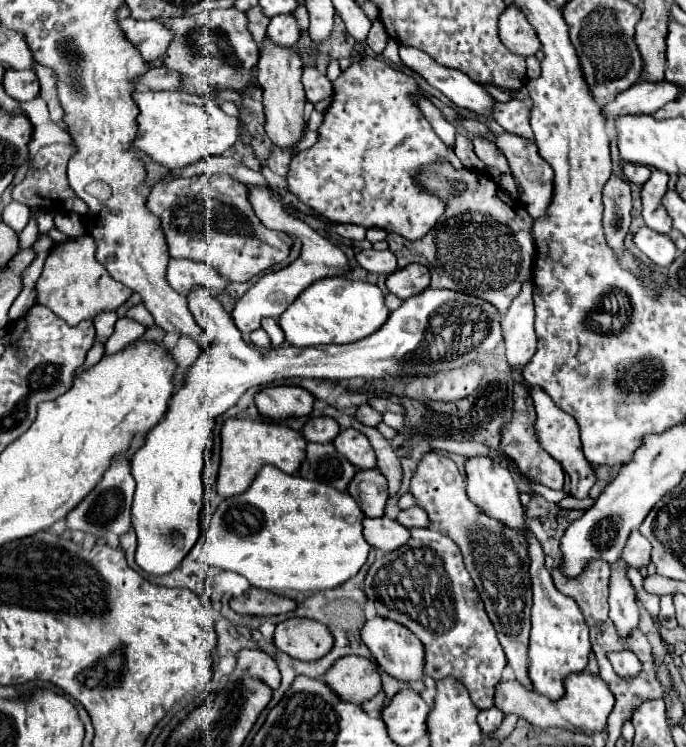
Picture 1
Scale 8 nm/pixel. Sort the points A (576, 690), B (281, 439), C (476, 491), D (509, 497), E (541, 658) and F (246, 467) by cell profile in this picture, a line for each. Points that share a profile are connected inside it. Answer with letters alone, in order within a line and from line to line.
A
B F
C D
E

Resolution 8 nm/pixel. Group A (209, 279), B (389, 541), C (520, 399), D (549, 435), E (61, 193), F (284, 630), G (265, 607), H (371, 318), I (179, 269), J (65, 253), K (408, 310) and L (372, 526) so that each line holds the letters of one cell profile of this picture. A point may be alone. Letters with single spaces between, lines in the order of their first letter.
A I
B L
C
D
E
F
G
H
J
K

